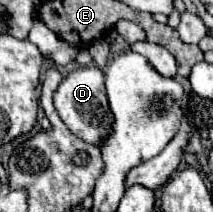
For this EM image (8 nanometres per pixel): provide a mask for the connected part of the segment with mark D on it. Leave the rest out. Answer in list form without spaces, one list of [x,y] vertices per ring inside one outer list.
[[[83,67],[71,71],[67,77],[63,77],[61,85],[57,87],[53,101],[63,123],[79,139],[85,139],[87,143],[99,147],[101,139],[109,135],[109,127],[113,127],[113,111],[109,111],[109,101],[105,95],[105,75],[99,67]]]

